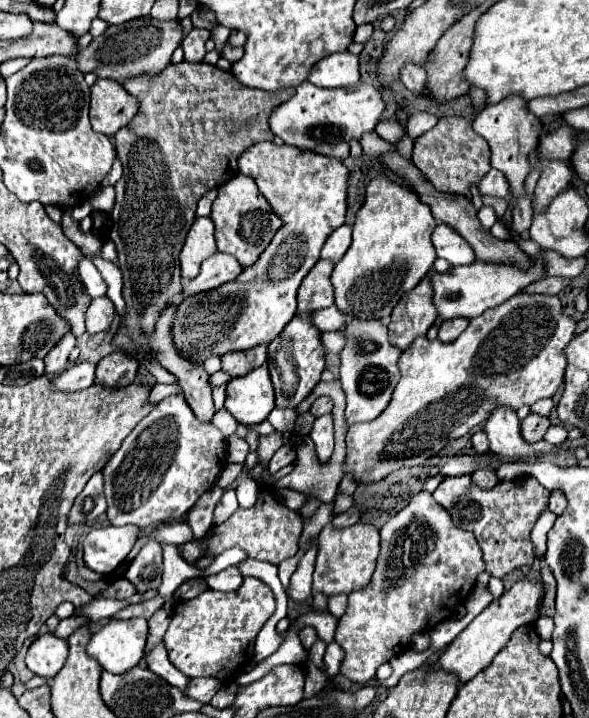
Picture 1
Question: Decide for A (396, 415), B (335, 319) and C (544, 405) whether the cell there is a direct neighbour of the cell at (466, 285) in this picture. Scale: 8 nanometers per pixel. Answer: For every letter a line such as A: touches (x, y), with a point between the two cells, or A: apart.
A: touches (495, 306)
B: apart
C: apart

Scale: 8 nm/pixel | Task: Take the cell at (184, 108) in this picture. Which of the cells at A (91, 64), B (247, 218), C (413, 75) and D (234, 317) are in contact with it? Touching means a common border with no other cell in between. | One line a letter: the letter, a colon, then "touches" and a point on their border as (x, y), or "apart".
A: touches (146, 73)
B: touches (228, 179)
C: apart
D: touches (246, 150)

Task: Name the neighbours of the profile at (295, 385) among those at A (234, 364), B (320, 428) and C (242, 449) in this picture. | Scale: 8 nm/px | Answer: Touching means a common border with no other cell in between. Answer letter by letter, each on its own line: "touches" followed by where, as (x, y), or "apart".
A: touches (267, 353)
B: apart
C: apart

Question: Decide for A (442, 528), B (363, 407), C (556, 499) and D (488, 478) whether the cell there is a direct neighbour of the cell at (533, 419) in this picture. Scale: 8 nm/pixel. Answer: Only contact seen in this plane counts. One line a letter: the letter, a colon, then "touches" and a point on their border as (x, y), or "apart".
A: apart
B: apart
C: apart
D: apart

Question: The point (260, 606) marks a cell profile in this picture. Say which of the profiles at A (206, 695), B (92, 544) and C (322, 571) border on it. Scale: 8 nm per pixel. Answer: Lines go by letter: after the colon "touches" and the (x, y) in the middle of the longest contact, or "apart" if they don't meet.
A: touches (206, 677)
B: apart
C: apart

